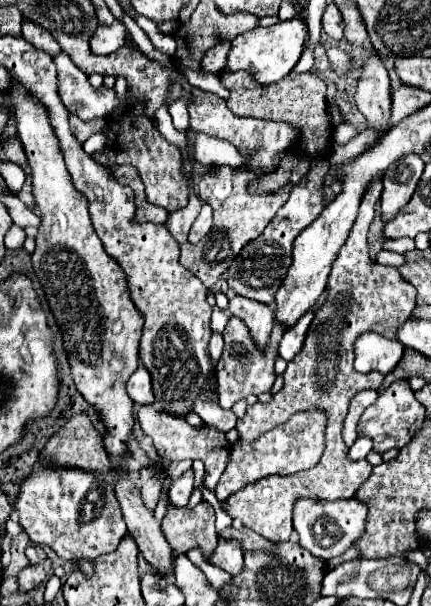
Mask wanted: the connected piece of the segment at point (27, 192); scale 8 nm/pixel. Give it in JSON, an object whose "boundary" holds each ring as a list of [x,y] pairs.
{"boundary":[[[28,173],[28,181],[26,181],[26,185],[20,189],[18,197],[20,197],[20,201],[22,201],[22,203],[24,203],[28,209],[34,209],[36,201],[34,201],[34,195],[32,195],[32,187],[30,187],[30,173]]]}

